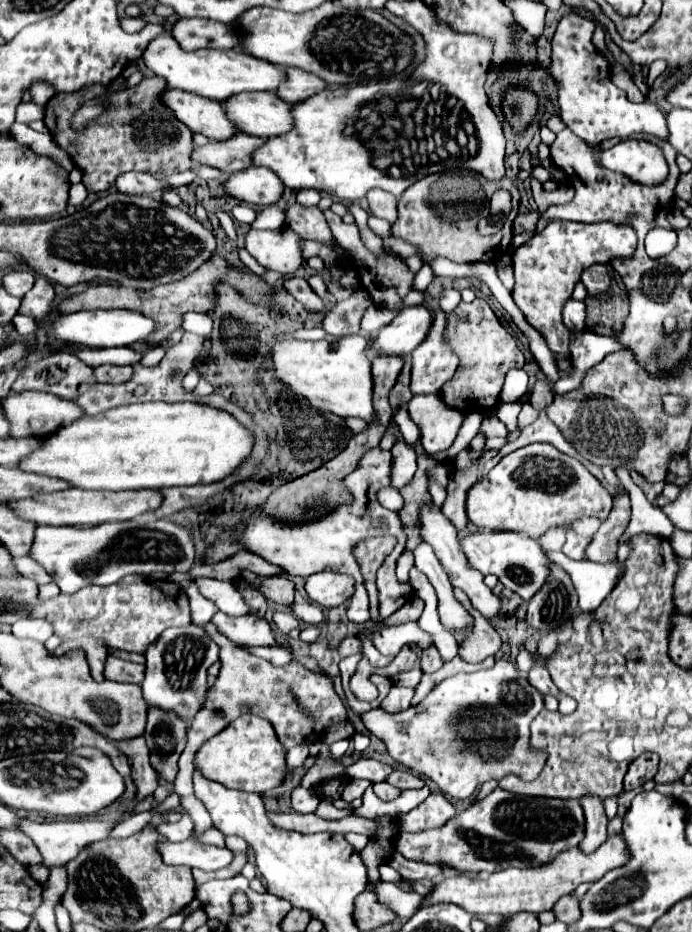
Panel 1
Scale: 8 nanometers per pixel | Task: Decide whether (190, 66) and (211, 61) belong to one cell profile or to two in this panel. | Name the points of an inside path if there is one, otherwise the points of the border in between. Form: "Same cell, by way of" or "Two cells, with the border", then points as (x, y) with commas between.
Same cell, by way of (201, 65)

